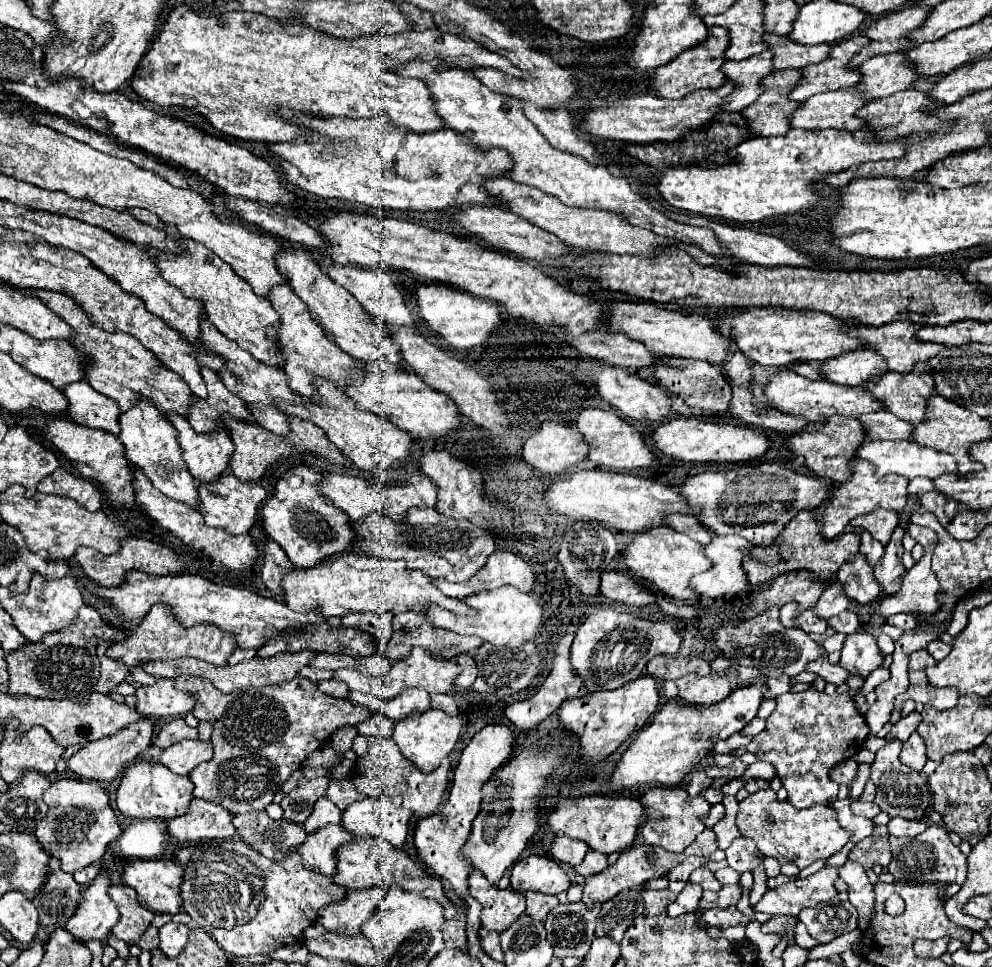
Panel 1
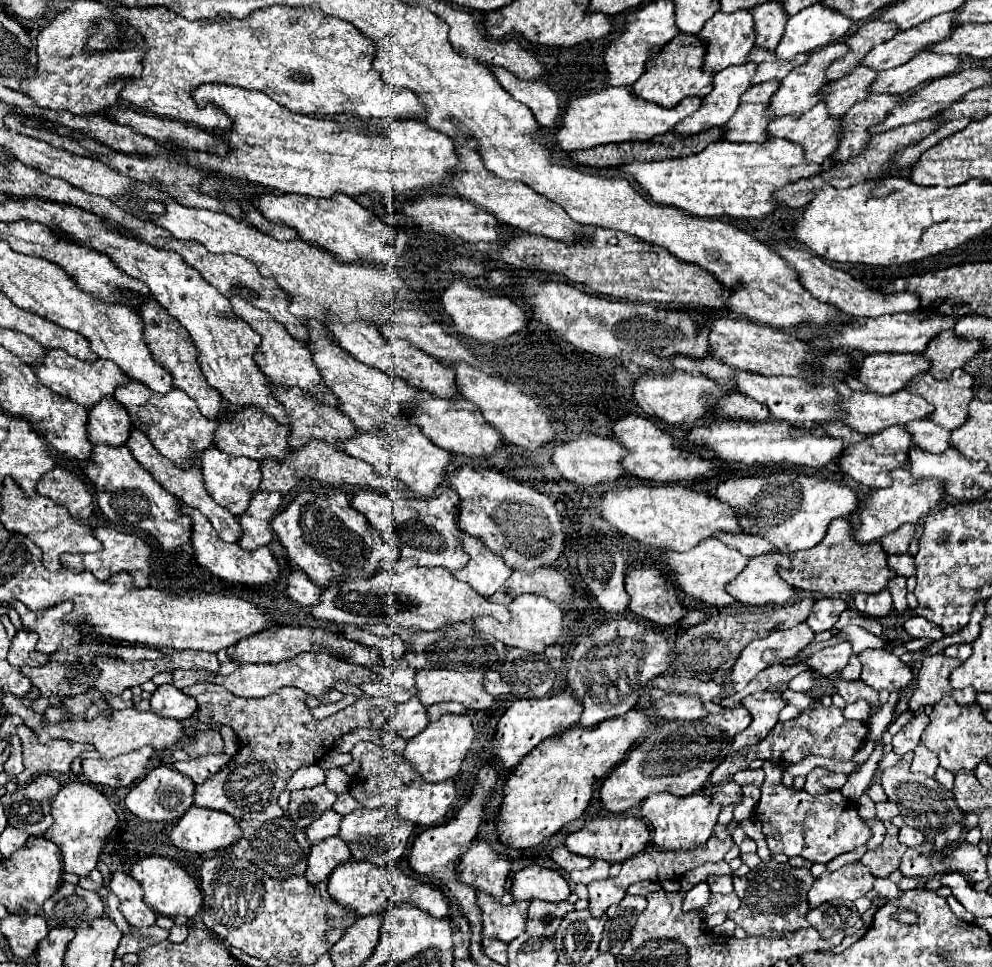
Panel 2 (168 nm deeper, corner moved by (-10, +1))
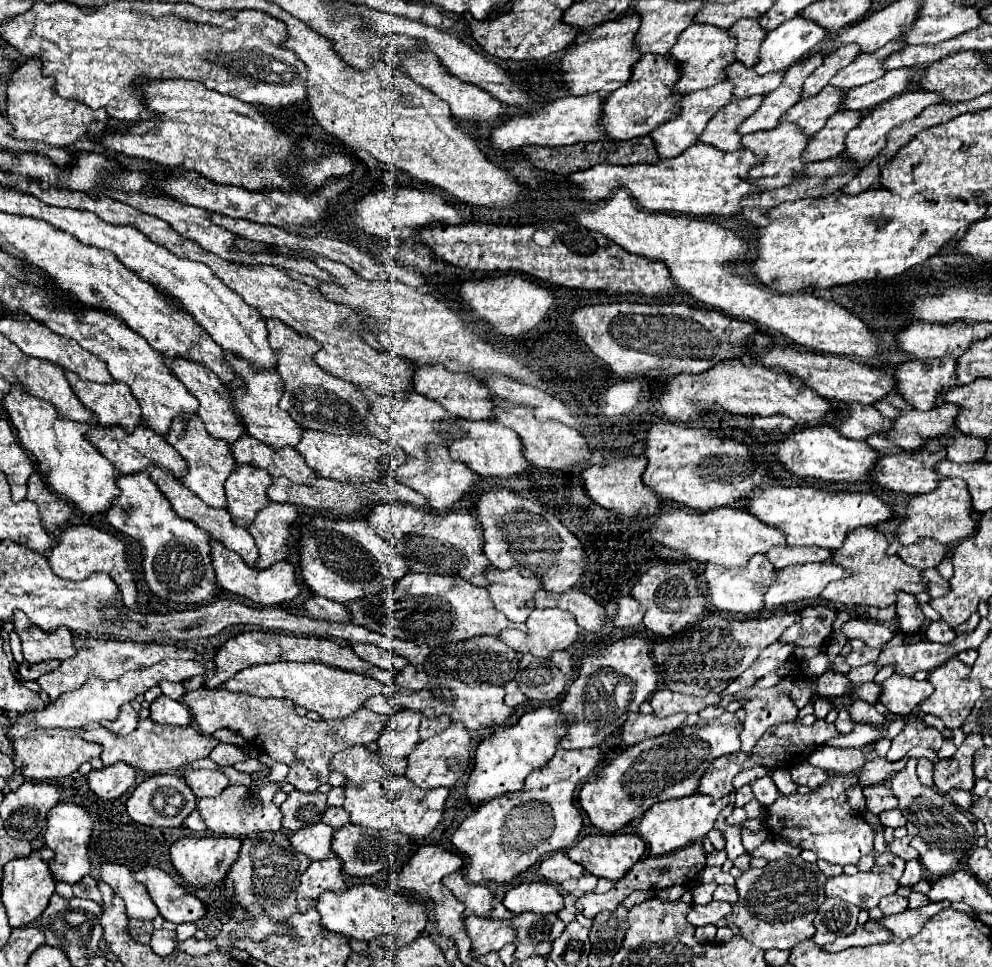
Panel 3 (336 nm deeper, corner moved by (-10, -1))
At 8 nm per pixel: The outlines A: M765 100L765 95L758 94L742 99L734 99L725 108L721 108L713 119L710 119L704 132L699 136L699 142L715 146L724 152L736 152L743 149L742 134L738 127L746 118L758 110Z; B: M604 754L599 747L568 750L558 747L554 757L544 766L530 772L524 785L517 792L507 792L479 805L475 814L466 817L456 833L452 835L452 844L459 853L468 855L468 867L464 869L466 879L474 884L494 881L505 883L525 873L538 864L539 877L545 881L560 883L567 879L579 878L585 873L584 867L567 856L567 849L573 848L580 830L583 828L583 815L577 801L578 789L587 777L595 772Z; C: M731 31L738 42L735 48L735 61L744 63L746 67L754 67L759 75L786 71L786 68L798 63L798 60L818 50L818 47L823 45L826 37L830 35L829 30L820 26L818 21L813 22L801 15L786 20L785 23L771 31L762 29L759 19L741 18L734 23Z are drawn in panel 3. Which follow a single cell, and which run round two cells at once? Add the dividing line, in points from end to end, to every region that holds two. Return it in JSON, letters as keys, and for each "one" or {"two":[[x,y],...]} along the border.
{"A":"one","B":{"two":[[566,851],[561,849],[554,850],[547,854],[538,864]]},"C":{"two":[[769,31],[758,49],[758,61],[752,66]]}}

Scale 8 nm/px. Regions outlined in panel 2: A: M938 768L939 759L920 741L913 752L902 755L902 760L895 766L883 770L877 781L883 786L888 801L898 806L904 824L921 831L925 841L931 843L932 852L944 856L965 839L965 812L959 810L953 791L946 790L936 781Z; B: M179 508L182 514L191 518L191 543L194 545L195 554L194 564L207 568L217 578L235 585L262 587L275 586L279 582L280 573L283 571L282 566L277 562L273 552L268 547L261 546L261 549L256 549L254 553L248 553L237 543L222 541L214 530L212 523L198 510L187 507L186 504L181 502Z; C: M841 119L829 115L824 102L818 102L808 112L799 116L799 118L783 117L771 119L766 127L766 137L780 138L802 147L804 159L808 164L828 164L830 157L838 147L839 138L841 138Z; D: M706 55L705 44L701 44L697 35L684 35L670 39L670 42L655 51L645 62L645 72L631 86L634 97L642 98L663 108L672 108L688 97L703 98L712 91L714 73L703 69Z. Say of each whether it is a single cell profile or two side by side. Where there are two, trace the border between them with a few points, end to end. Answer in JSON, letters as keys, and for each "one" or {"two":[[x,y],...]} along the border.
{"A":{"two":[[913,752],[910,768],[915,772],[921,772],[934,778]]},"B":"one","C":"one","D":"one"}

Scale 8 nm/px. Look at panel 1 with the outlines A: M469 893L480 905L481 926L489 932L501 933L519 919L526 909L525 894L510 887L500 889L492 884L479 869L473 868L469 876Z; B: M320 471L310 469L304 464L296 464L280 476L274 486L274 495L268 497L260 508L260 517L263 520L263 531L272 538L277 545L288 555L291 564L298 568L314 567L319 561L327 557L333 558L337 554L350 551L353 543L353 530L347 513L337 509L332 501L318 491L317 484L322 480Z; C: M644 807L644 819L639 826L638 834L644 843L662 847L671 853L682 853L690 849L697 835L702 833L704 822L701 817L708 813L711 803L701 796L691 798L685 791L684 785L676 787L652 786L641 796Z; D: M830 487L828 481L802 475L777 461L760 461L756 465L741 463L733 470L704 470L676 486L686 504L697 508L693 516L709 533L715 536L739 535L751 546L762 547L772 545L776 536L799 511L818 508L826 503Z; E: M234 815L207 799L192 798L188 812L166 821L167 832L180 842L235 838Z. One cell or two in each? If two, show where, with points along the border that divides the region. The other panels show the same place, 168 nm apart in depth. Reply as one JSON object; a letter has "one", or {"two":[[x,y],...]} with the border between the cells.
{"A":"one","B":"one","C":"one","D":"one","E":"one"}

